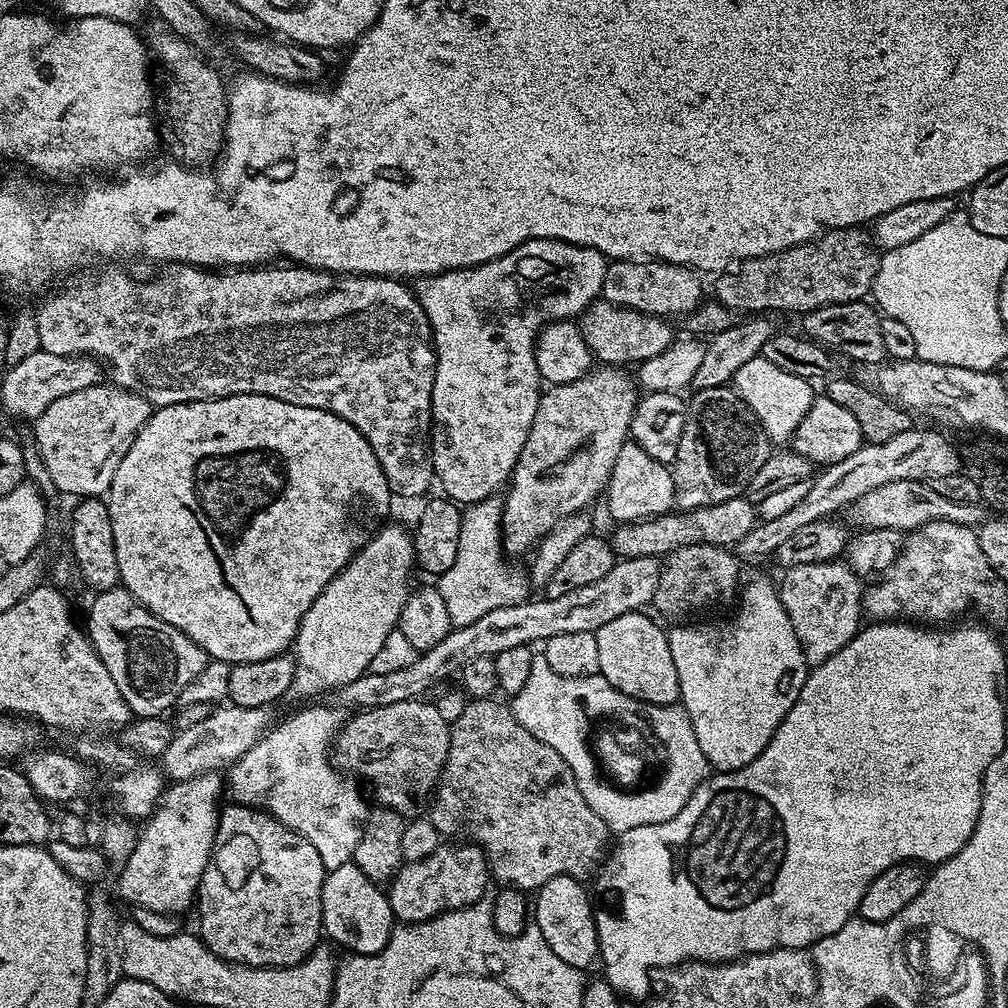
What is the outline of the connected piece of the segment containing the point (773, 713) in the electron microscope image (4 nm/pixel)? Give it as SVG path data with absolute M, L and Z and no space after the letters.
M760 576L757 580L752 580L747 584L748 581L742 588L745 608L733 620L728 620L725 624L688 624L685 628L671 629L668 632L670 658L674 658L674 666L678 670L679 703L686 710L686 714L694 726L694 738L698 738L698 746L702 746L702 754L706 754L709 769L716 772L737 772L742 766L754 762L754 758L758 758L758 754L762 754L762 750L766 750L770 738L774 738L778 726L786 718L786 714L790 714L790 706L794 706L794 702L798 702L798 694L802 694L802 686L810 671L810 665L804 661L802 646L794 634L794 626L790 626L790 618L780 601L777 585L773 581L771 584L764 576Z

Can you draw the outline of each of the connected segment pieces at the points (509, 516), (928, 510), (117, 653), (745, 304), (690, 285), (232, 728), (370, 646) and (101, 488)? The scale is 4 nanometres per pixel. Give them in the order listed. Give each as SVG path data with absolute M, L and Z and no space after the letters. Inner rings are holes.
M589 374L575 380L573 384L551 385L540 397L526 446L522 446L522 454L502 496L500 538L503 541L503 551L509 557L520 556L523 552L531 553L539 544L541 536L556 528L558 522L567 516L585 511L589 507L587 504L594 503L596 495L599 492L601 495L608 487L608 479L614 470L614 458L618 458L618 450L622 450L630 436L628 427L632 421L633 405L616 404L620 400L619 386L608 384L604 376L597 380L594 377ZM596 388L604 404L596 404Z
M898 480L878 486L854 503L852 512L855 520L862 522L863 529L894 529L901 532L912 532L939 520L958 522L967 528L976 528L986 520L983 503L950 502L950 498L938 494L938 490L934 490L931 483L922 480Z
M123 586L97 592L91 598L88 638L106 670L110 670L110 678L114 678L118 694L128 703L129 713L140 718L163 717L167 708L179 701L184 687L202 674L210 658L182 630L146 610Z
M863 227L834 228L830 232L769 256L756 256L745 260L735 270L717 275L715 299L725 304L733 313L739 314L772 314L776 312L812 312L815 308L831 304L845 304L851 300L864 300L872 291L872 283L878 274L881 253L870 239Z
M617 260L609 263L606 282L602 293L603 299L619 308L629 308L635 312L644 312L647 316L659 316L661 318L672 318L668 316L684 316L695 313L700 307L704 296L704 284L701 273L695 268L683 268L677 264L662 264L659 262L633 262L631 260Z
M231 702L213 707L208 716L202 718L202 722L194 722L194 726L181 728L175 733L175 745L167 746L165 755L159 757L159 767L169 781L175 782L188 780L199 772L215 772L225 766L231 766L268 731L273 723L272 711L271 707L243 708ZM176 750L181 756L174 754Z
M391 522L385 523L353 556L343 568L314 598L310 610L302 618L294 641L294 680L291 691L300 696L316 696L330 688L339 690L369 671L371 662L382 649L386 636L398 628L402 606L406 606L410 595L408 571L414 568L412 536L404 528Z
M101 382L87 386L84 390L76 390L42 410L42 414L34 422L34 429L42 459L46 470L50 470L50 478L57 493L69 492L72 498L103 497L114 482L118 462L126 458L126 450L130 450L134 438L140 433L144 423L152 417L153 411L153 405L146 398L129 392L126 388L118 388L111 382Z

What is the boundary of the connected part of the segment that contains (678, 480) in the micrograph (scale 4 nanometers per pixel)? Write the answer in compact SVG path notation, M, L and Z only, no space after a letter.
M725 386L722 388L700 388L692 396L692 404L687 405L686 408L686 430L680 439L680 445L676 451L676 458L674 461L674 471L672 477L674 478L674 486L676 487L676 502L675 507L680 510L691 510L693 508L712 508L718 502L726 502L735 496L744 496L747 490L748 480L752 476L758 474L762 464L766 462L768 456L773 454L774 444L773 441L768 439L768 435L764 432L764 427L760 425L755 414L748 409L748 404L741 396L736 393L735 387Z

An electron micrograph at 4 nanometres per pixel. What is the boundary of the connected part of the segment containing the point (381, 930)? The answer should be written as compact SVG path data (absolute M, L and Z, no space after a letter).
M353 862L327 871L322 886L320 914L325 935L355 955L374 956L381 952L396 927L387 893Z

